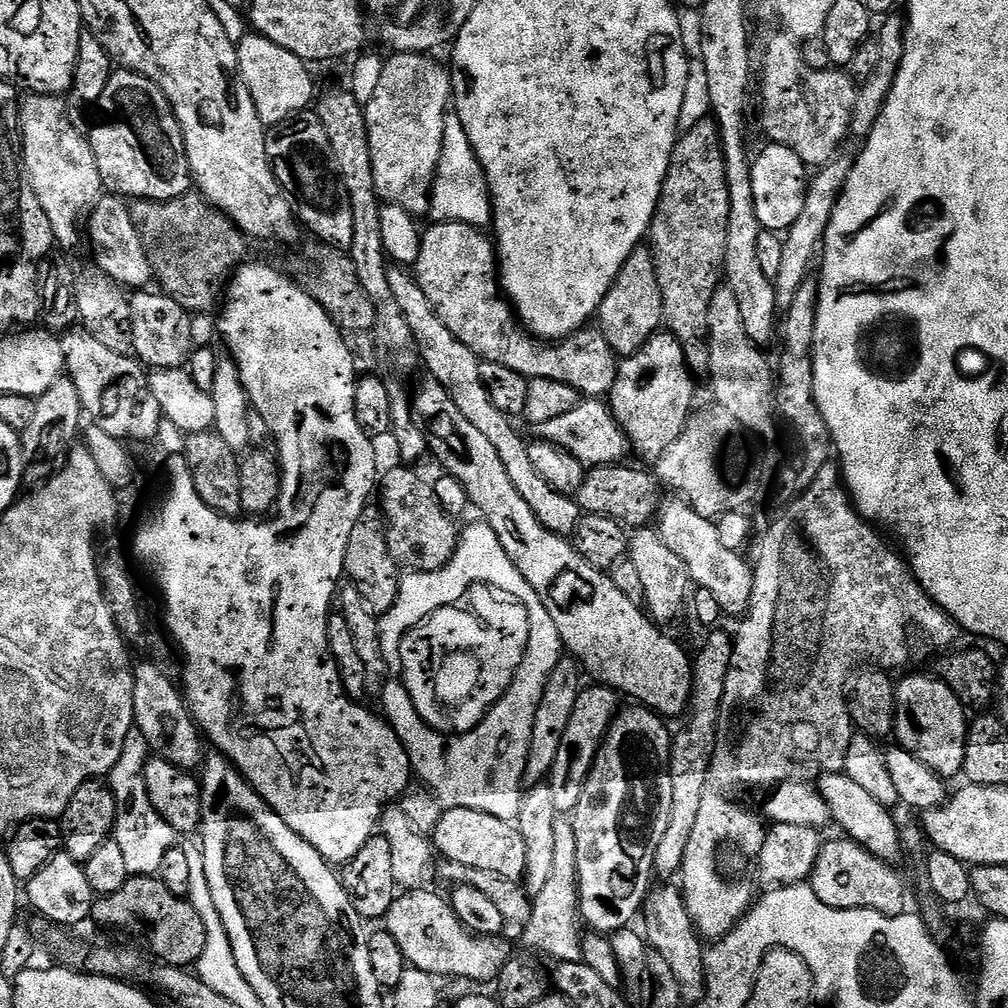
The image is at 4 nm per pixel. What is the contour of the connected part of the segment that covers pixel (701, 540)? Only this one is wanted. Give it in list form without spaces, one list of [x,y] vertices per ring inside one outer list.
[[[676,498],[669,502],[661,503],[658,512],[658,531],[660,540],[686,562],[688,579],[696,588],[705,588],[714,594],[721,613],[725,617],[736,616],[740,618],[747,613],[752,602],[752,578],[754,568],[743,559],[741,553],[726,550],[718,535],[715,523],[711,519],[695,512],[691,505],[683,499]]]

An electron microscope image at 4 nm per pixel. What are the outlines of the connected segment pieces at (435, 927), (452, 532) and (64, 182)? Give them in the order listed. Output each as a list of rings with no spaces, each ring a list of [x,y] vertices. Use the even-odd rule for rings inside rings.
[[[413,888],[397,895],[384,919],[384,926],[391,934],[398,946],[401,947],[405,961],[414,968],[430,973],[440,978],[452,976],[454,978],[468,978],[476,982],[493,983],[502,967],[513,957],[511,944],[503,935],[477,936],[465,928],[451,906],[451,901],[444,895],[440,896],[436,890]]]
[[[392,468],[388,473],[383,473],[378,484],[379,507],[384,513],[384,519],[388,527],[388,549],[392,554],[392,559],[397,565],[401,564],[401,569],[414,572],[433,572],[450,562],[450,558],[456,552],[456,542],[458,539],[457,521],[442,510],[442,502],[438,502],[436,489],[431,483],[428,484],[416,472],[411,472],[408,468]]]
[[[28,94],[20,100],[20,139],[24,149],[24,171],[26,179],[34,190],[42,210],[46,210],[46,218],[50,218],[52,232],[56,236],[59,247],[72,248],[82,236],[82,220],[80,215],[87,213],[101,199],[105,191],[104,180],[98,170],[98,162],[94,158],[91,139],[81,129],[70,122],[68,101],[60,94]]]

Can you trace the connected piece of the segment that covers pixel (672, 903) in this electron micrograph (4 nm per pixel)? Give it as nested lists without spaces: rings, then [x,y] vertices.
[[[679,887],[664,888],[660,893],[644,901],[642,921],[644,920],[643,935],[650,945],[651,951],[662,954],[670,966],[671,973],[678,980],[680,998],[685,1005],[699,1005],[704,996],[704,954],[705,945],[692,925],[690,914],[684,905],[684,897]]]

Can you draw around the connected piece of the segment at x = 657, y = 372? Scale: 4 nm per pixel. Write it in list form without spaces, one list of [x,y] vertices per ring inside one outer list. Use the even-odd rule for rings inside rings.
[[[667,330],[652,336],[632,356],[621,359],[616,381],[610,393],[610,407],[628,435],[628,443],[651,462],[659,460],[667,447],[683,432],[684,424],[693,411],[693,373],[684,357],[684,347]]]

